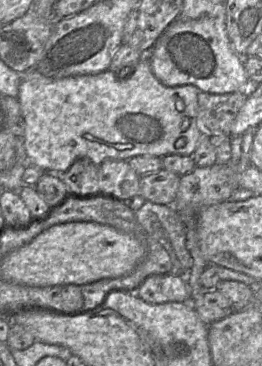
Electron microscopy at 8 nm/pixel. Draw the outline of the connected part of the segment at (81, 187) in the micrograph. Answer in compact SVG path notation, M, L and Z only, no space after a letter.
M87 159L76 160L65 172L51 170L45 172L58 175L73 196L100 193L99 166Z

